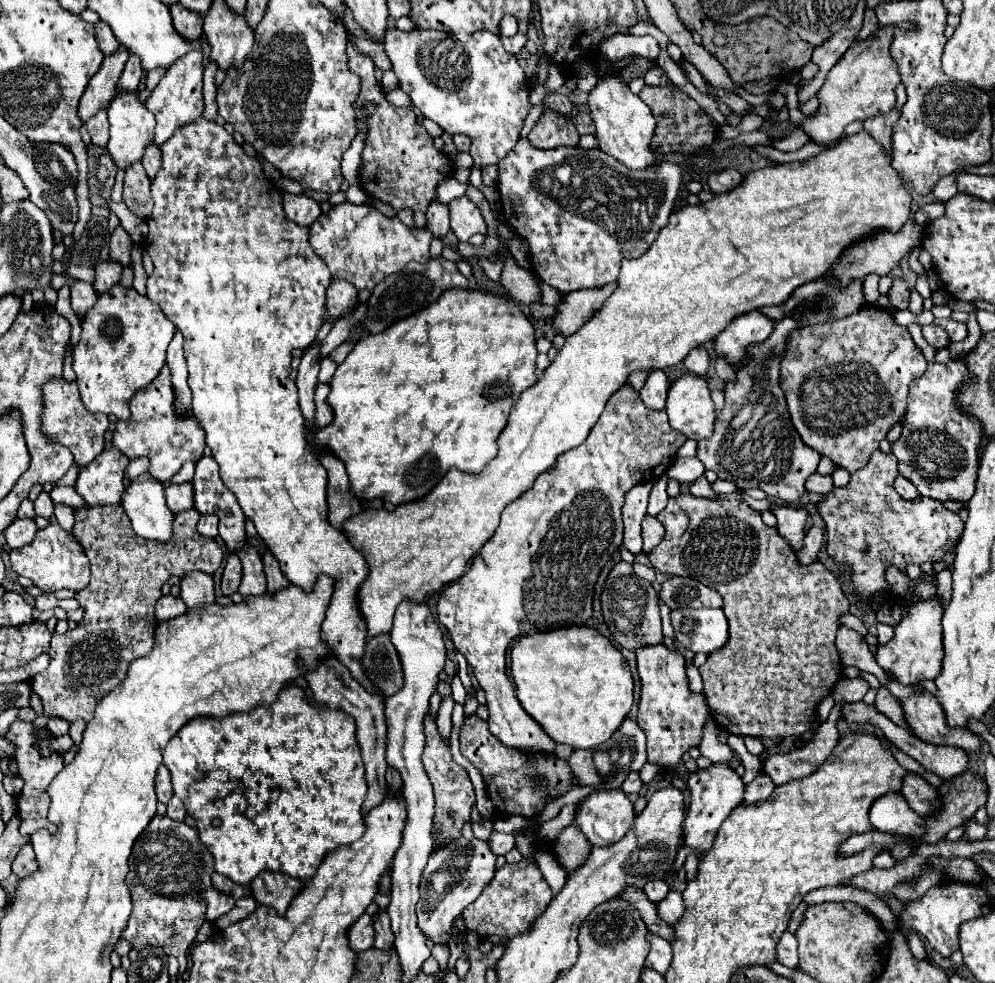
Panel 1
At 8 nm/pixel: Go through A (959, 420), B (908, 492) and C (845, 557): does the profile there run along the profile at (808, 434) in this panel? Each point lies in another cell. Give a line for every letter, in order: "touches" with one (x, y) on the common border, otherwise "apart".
A: touches (908, 390)
B: apart
C: touches (867, 463)

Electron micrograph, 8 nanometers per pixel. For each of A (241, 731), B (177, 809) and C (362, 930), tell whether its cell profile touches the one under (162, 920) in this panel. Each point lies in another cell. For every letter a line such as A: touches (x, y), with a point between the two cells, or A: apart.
A: touches (208, 848)
B: touches (174, 819)
C: apart

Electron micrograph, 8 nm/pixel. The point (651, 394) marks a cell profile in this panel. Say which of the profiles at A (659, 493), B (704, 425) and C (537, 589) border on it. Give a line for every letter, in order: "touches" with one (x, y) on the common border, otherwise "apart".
A: apart
B: touches (667, 395)
C: touches (647, 405)

